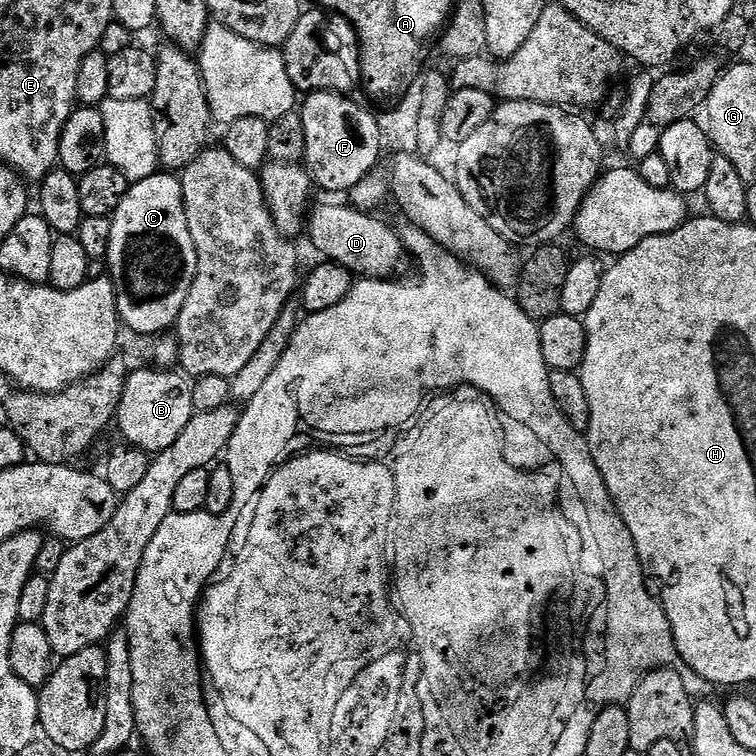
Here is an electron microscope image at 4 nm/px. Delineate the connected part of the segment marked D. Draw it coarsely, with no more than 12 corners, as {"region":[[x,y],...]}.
{"region":[[345,204],[313,207],[304,228],[329,263],[391,279],[401,237]]}

